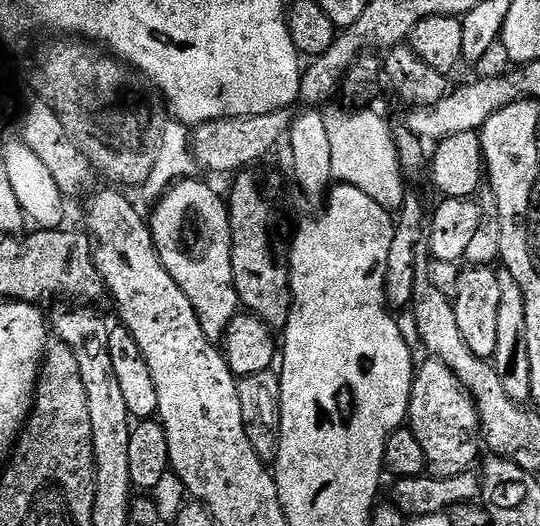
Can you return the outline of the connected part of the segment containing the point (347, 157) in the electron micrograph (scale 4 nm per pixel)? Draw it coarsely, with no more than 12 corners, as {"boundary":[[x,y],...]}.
{"boundary":[[322,110],[335,181],[389,212],[408,197],[380,114]]}

